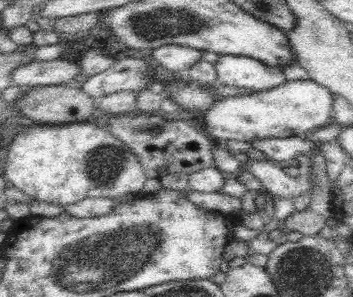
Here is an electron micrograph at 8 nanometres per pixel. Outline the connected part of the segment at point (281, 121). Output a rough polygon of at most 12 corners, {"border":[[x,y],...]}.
{"border":[[313,79],[224,96],[202,114],[216,143],[304,135],[332,122]]}

